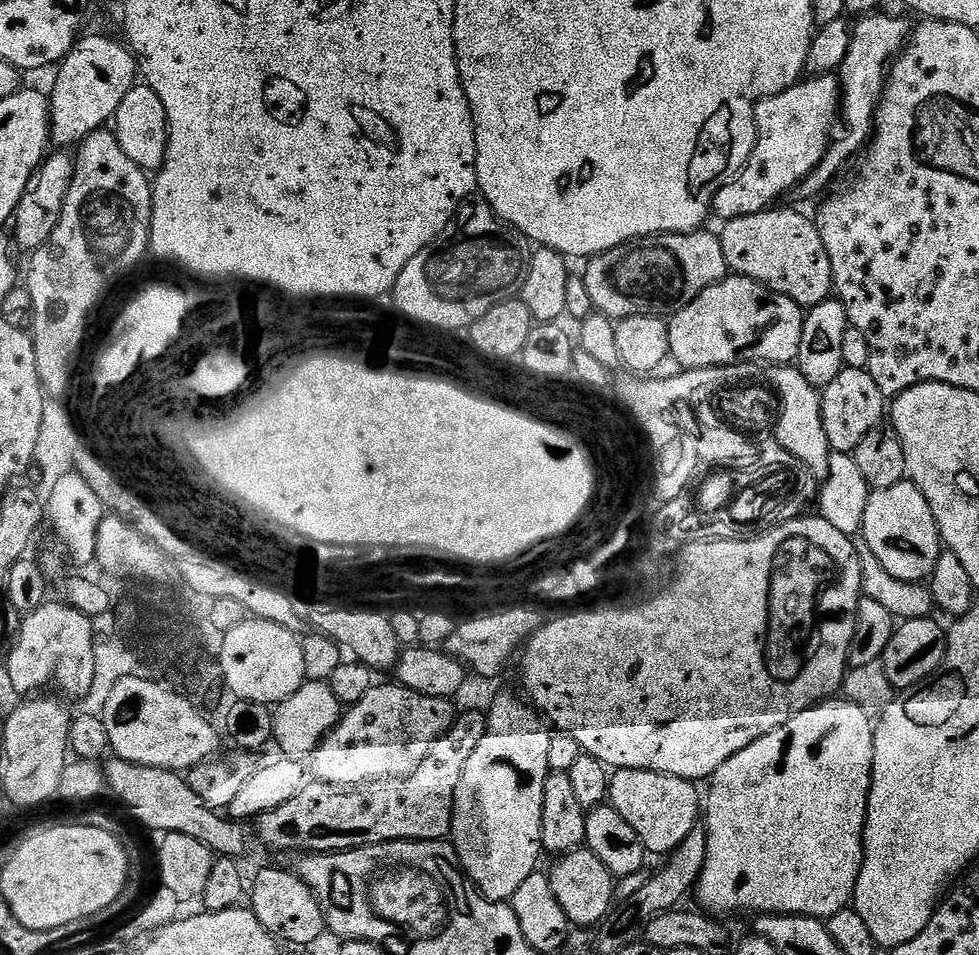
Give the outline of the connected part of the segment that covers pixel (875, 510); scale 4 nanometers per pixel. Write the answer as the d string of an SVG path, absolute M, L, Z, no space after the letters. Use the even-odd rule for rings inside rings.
M907 478L898 486L886 486L886 490L871 493L866 506L863 538L868 543L867 551L882 562L882 570L907 584L927 581L942 551L940 531L930 510L930 502L926 502L922 490Z

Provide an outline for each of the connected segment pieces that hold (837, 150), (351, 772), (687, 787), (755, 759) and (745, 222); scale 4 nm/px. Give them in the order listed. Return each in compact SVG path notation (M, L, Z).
M884 10L865 14L855 21L846 58L838 70L841 94L839 115L842 117L842 123L833 127L832 139L828 142L822 162L818 162L818 166L814 166L810 174L806 174L802 183L796 185L794 196L798 199L819 201L829 191L828 186L835 180L836 175L847 166L852 155L856 151L859 153L867 145L874 127L876 107L890 71L890 62L899 57L900 49L908 43L909 35L910 24L908 28L902 17L887 16Z
M399 682L391 683L377 683L373 686L370 694L362 698L362 702L351 705L341 715L340 721L324 737L324 741L313 750L310 765L312 764L312 772L316 775L313 777L319 783L359 786L372 784L376 780L400 780L403 776L418 770L418 766L422 766L422 762L430 754L430 746L434 746L438 738L442 738L452 729L452 723L458 715L458 708L452 705L451 699L418 694Z
M622 768L611 773L608 795L611 807L616 808L618 814L622 814L622 818L626 818L626 822L630 822L630 826L634 826L638 838L642 838L644 847L649 853L664 852L663 854L671 854L684 841L686 834L690 834L690 830L694 830L698 826L699 820L696 819L699 816L701 819L702 792L701 789L699 792L696 788L699 787L693 781L674 778L670 774Z
M829 698L822 704L815 704L810 710L802 710L802 714L798 714L794 718L790 718L790 722L786 722L786 726L778 726L778 730L774 730L770 734L766 734L762 738L758 738L758 742L750 742L750 746L746 746L746 750L738 750L738 754L734 754L734 758L730 758L726 762L722 762L722 766L718 766L718 770L710 778L710 783L706 788L706 820L708 816L708 824L706 823L706 831L708 833L708 845L706 846L706 862L699 880L696 881L694 896L700 899L699 907L708 914L721 914L720 912L752 912L751 914L779 914L782 916L815 916L817 918L827 918L838 914L838 910L849 907L853 903L856 895L856 883L858 882L858 874L862 870L862 862L864 861L864 823L868 821L868 795L872 789L872 759L874 758L874 720L873 717L867 716L862 709L854 706L849 700L843 698Z
M773 206L767 212L759 212L758 214L750 214L742 218L734 218L727 221L723 225L724 229L719 229L718 235L722 242L722 254L726 254L726 262L729 269L737 276L745 276L759 284L765 284L772 292L782 294L786 298L790 298L794 302L798 302L798 306L802 309L813 308L818 306L822 301L829 299L833 295L834 289L832 287L832 267L830 266L830 254L826 254L826 246L822 246L822 234L816 228L815 219L803 216L800 212L795 212L792 208L780 208L781 206Z

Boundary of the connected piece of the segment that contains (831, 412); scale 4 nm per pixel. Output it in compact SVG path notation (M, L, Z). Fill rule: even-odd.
M845 366L838 378L834 378L834 382L823 388L820 409L822 426L826 430L826 438L832 451L851 454L858 442L862 442L862 438L866 438L866 434L870 434L870 430L874 430L874 426L878 426L885 419L886 397L882 390L878 390L878 385L874 383L874 378L870 378L867 370L863 367Z

